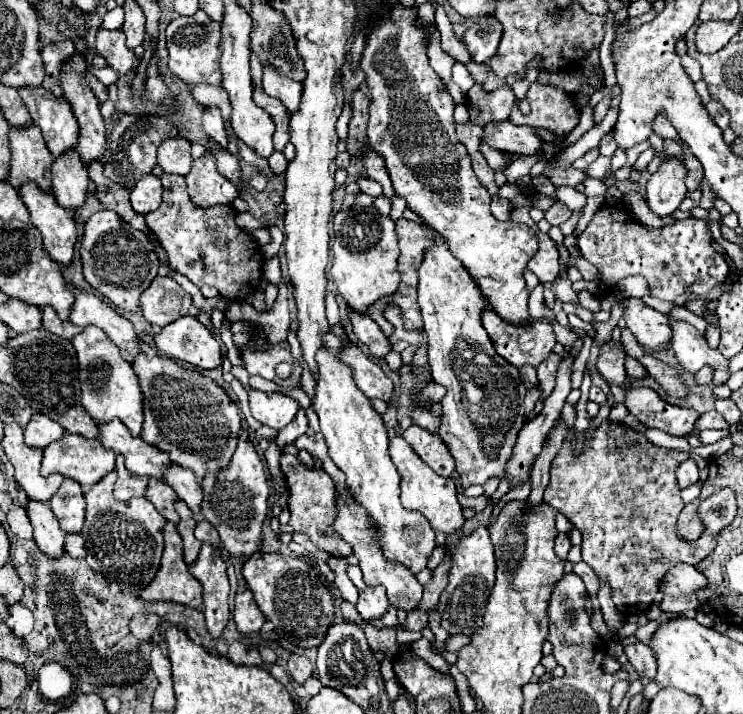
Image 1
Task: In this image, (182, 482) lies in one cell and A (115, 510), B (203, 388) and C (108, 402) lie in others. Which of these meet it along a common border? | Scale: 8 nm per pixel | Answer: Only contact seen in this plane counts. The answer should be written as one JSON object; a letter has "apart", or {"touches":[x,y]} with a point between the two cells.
{"A":"apart","B":{"touches":[188,468]},"C":"apart"}

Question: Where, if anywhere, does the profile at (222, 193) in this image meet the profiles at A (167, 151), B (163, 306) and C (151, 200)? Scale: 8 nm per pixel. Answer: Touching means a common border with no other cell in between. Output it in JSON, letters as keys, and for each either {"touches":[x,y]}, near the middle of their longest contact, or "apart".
{"A":{"touches":[190,169]},"B":"apart","C":"apart"}

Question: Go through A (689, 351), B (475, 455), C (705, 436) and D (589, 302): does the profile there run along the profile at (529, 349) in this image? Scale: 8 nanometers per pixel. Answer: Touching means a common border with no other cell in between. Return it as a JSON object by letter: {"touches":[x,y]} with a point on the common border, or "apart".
{"A":"apart","B":{"touches":[492,342]},"C":"apart","D":"apart"}

